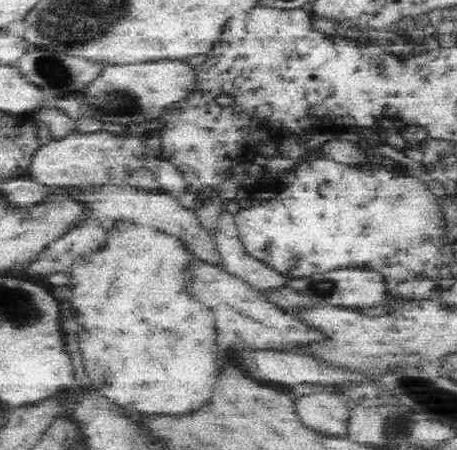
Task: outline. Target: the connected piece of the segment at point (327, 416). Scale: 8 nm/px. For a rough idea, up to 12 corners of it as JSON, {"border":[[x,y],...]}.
{"border":[[325,392],[293,400],[309,430],[343,434],[346,403]]}

